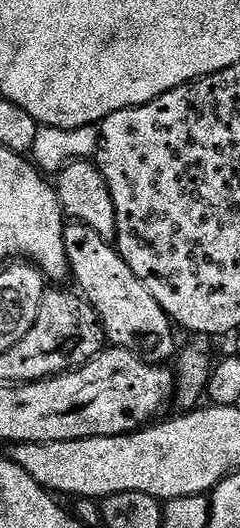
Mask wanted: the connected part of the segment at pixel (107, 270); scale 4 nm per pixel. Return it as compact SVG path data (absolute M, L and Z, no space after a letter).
M79 221L67 224L64 231L64 251L68 255L70 272L73 280L78 280L77 288L86 302L89 303L102 321L102 329L106 333L107 342L120 349L137 348L143 358L155 363L166 363L175 356L175 326L170 317L152 299L148 287L132 275L132 267L124 263L124 259L111 242L100 239L92 227Z

